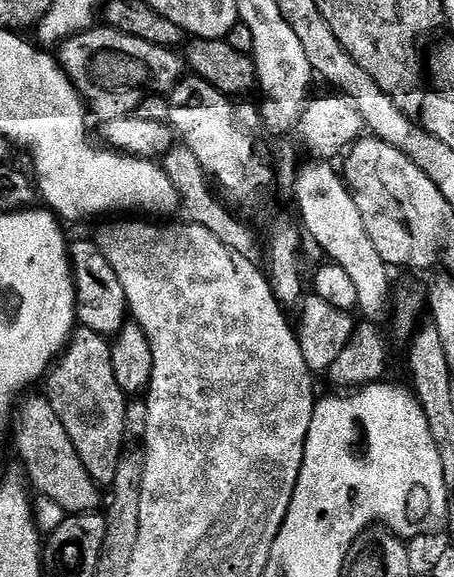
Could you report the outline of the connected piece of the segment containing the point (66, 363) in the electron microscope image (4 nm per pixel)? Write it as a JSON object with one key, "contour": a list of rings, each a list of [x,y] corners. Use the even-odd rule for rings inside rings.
{"contour":[[[80,327],[73,332],[71,342],[62,356],[53,364],[47,374],[48,390],[46,396],[54,411],[58,411],[58,419],[62,419],[62,427],[66,427],[66,435],[74,442],[74,451],[78,451],[78,459],[86,467],[88,474],[101,487],[111,486],[114,471],[118,471],[120,458],[126,452],[126,411],[129,398],[118,387],[118,379],[114,379],[114,363],[112,362],[112,346],[109,338]]]}

